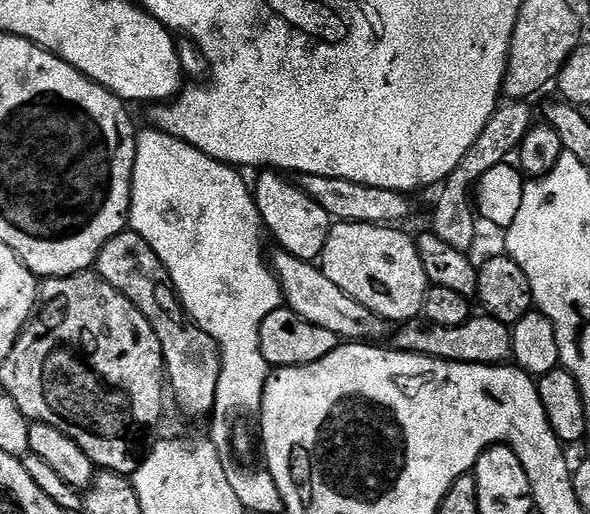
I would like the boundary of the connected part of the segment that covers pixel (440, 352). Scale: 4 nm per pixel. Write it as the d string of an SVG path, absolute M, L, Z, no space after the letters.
M472 315L461 327L441 327L423 319L404 321L395 333L394 348L401 353L420 353L438 361L456 361L470 365L502 365L511 357L511 329L486 315Z

